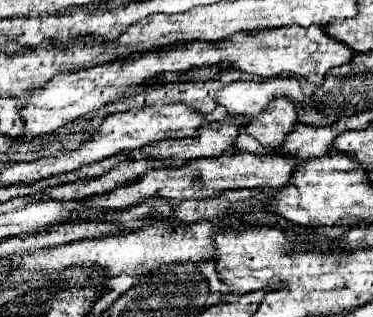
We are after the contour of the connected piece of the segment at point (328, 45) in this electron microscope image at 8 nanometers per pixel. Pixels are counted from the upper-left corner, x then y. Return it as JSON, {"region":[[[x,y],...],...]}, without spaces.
{"region":[[[284,26],[282,30],[260,30],[258,34],[234,34],[234,38],[226,38],[226,42],[188,42],[180,46],[166,48],[162,52],[146,52],[138,58],[128,58],[126,62],[108,62],[100,66],[92,66],[80,70],[78,74],[56,74],[46,86],[38,90],[26,90],[22,96],[26,106],[24,114],[24,138],[46,136],[52,130],[58,130],[68,120],[86,116],[108,102],[132,96],[140,90],[142,82],[156,80],[162,72],[186,72],[196,66],[218,64],[230,66],[240,72],[250,72],[258,76],[300,76],[306,78],[312,86],[322,86],[328,70],[350,64],[354,52],[344,44],[332,38],[326,32],[326,26]]]}

